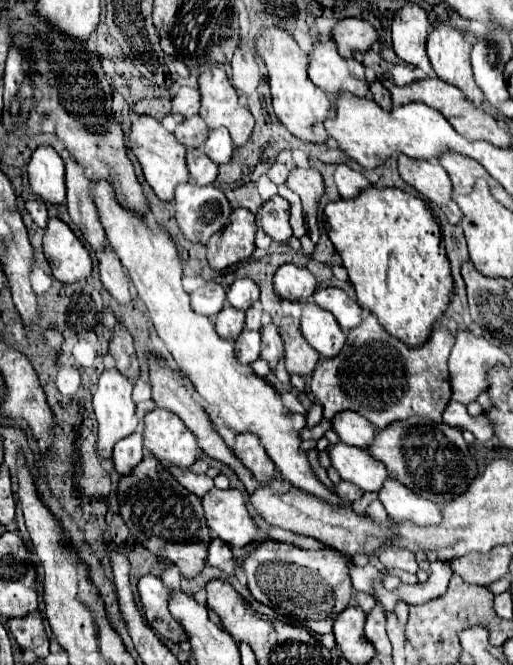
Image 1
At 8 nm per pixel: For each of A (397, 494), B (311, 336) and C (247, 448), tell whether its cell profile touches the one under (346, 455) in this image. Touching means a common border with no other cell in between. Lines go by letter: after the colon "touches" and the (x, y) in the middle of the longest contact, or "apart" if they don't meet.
A: touches (383, 484)
B: apart
C: apart

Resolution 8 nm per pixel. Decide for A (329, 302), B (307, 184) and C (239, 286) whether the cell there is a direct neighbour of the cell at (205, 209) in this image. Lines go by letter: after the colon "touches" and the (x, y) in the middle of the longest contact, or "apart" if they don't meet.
A: apart
B: apart
C: apart

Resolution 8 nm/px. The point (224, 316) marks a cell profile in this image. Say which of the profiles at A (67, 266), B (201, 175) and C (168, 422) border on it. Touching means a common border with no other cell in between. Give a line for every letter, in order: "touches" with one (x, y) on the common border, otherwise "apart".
A: apart
B: apart
C: apart

